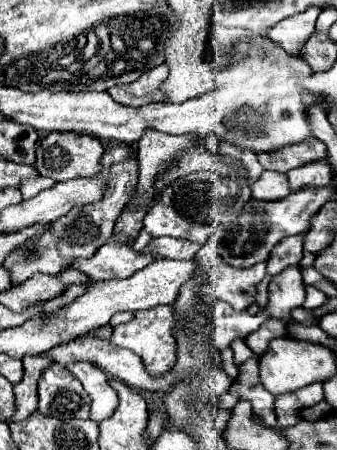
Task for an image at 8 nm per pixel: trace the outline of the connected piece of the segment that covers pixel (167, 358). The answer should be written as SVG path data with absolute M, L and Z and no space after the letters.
M156 306L150 310L140 310L134 314L132 322L126 322L126 324L120 324L114 328L112 344L128 348L134 354L138 354L144 368L148 370L148 374L156 378L156 376L162 376L164 372L168 372L168 368L172 368L172 364L176 360L176 340L172 336L172 324L174 324L174 316L172 316L170 306Z

